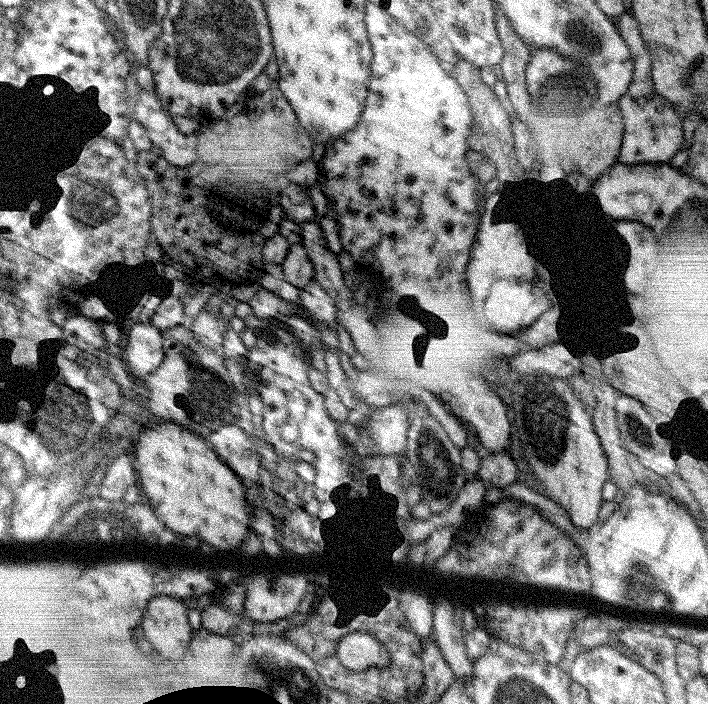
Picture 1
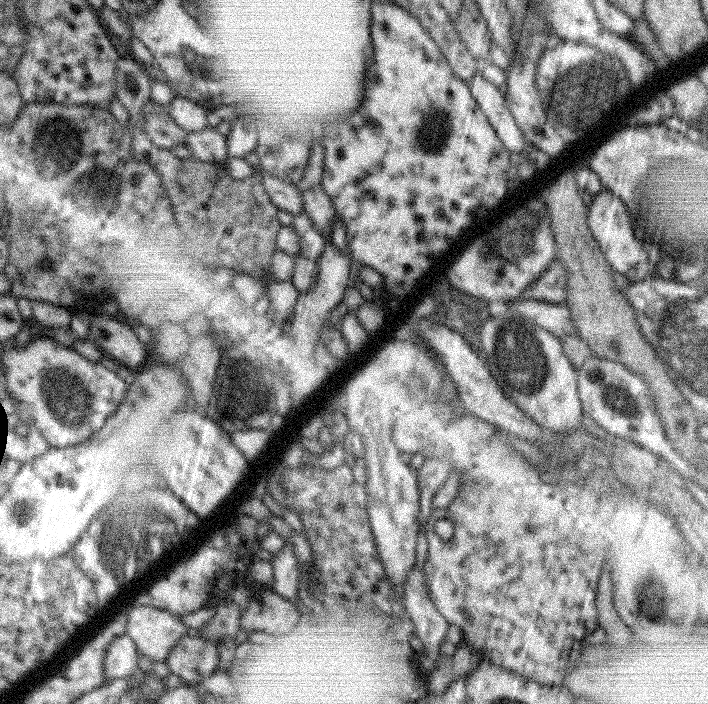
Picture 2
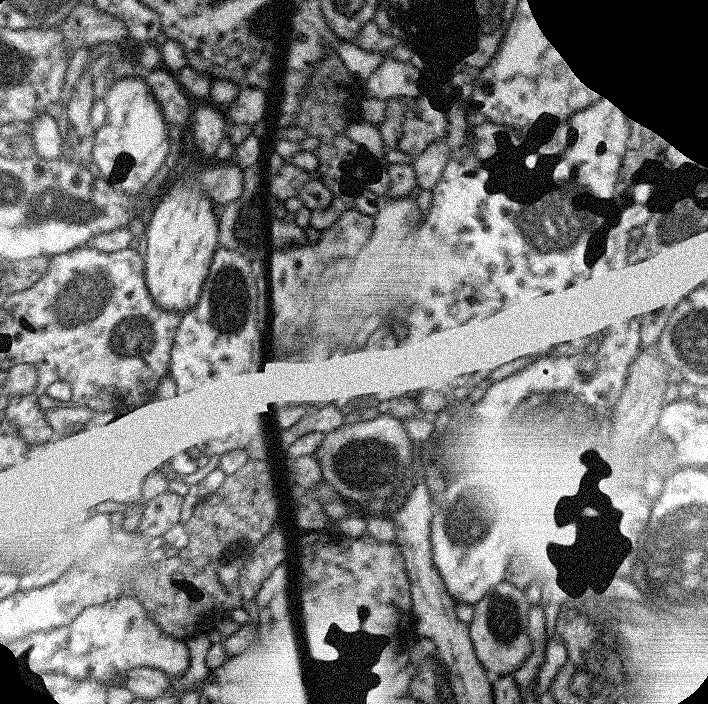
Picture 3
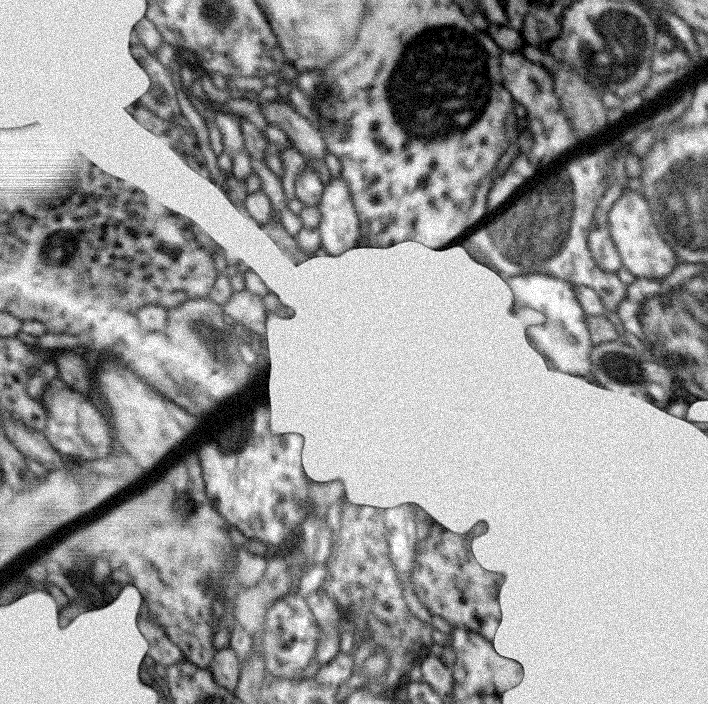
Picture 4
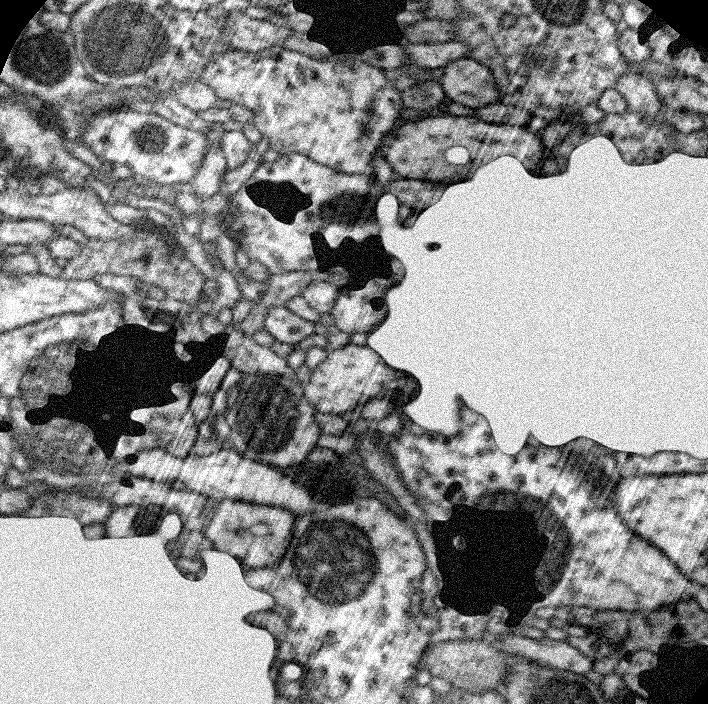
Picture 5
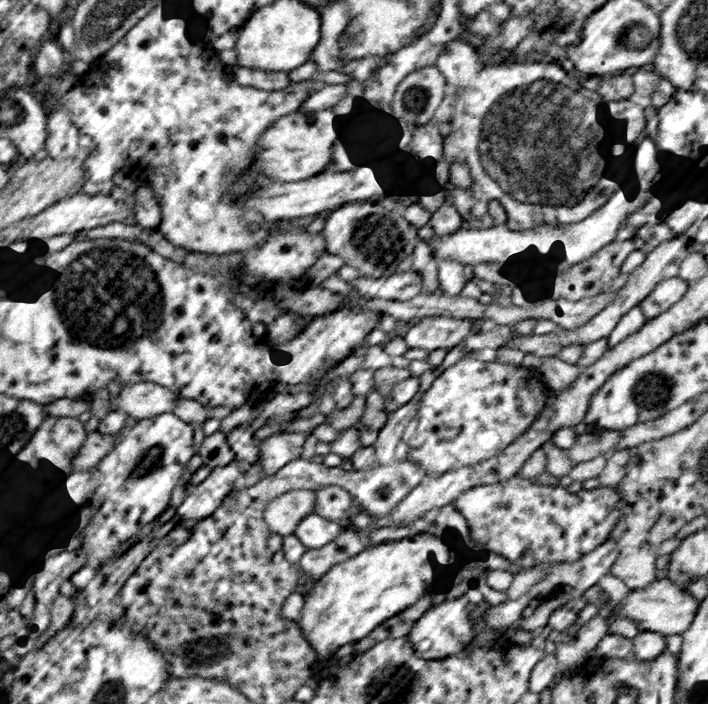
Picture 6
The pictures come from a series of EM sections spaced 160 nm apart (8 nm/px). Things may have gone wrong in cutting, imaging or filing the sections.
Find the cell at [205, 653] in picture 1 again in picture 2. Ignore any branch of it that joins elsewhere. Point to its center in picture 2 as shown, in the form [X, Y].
[193, 659]

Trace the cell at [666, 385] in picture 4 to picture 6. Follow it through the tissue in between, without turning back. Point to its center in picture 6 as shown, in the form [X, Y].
[417, 98]

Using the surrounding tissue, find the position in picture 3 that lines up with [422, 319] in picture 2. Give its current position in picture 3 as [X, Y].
[414, 432]

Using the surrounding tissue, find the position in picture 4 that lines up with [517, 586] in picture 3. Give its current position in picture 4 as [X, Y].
[611, 337]

